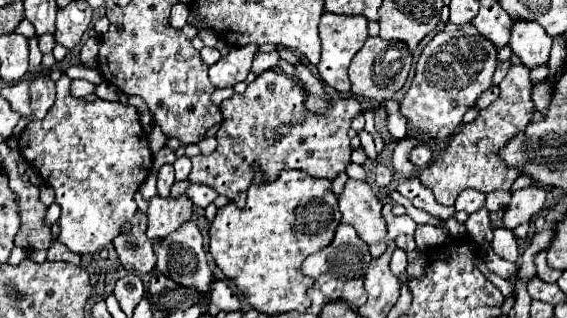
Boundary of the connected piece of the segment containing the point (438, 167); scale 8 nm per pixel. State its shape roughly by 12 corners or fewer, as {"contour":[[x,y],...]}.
{"contour":[[528,67],[420,171],[442,205],[510,191],[498,149],[532,119]]}

